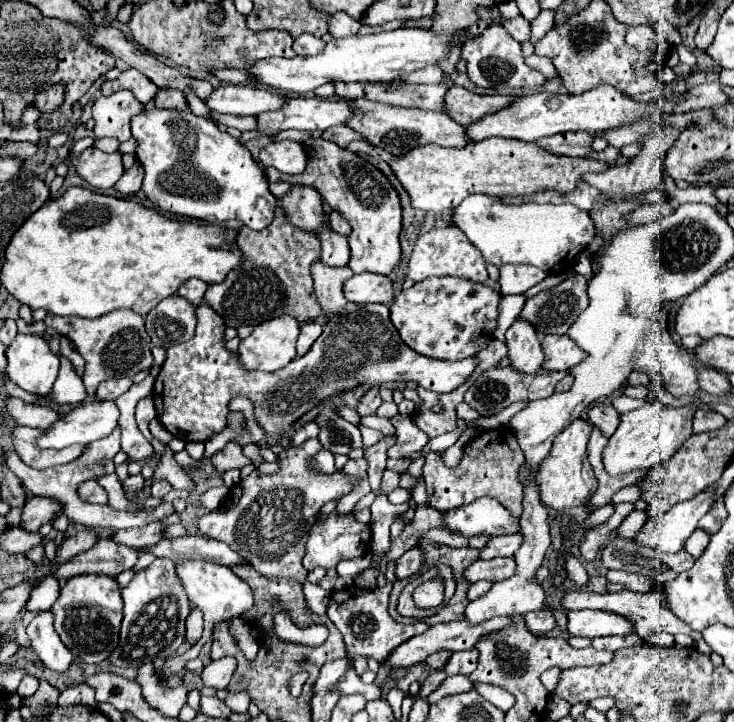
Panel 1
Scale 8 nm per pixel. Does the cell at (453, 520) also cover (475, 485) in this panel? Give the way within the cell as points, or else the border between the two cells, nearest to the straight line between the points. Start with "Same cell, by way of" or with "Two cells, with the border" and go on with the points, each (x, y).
Two cells, with the border (442, 511), (449, 511), (450, 509), (460, 508), (465, 504), (472, 504), (475, 500), (482, 497), (497, 500), (507, 510)

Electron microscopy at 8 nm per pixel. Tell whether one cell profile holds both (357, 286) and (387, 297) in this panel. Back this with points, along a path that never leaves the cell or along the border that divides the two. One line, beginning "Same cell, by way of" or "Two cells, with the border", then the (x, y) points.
Same cell, by way of (372, 296)

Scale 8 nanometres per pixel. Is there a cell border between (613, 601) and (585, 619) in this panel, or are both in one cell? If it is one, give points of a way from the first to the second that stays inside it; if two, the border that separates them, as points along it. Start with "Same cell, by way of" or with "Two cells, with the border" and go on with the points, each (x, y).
Two cells, with the border (568, 612), (586, 609), (594, 611), (613, 612), (614, 615), (619, 615), (620, 617), (626, 618), (630, 622), (630, 625), (633, 625), (633, 633)

